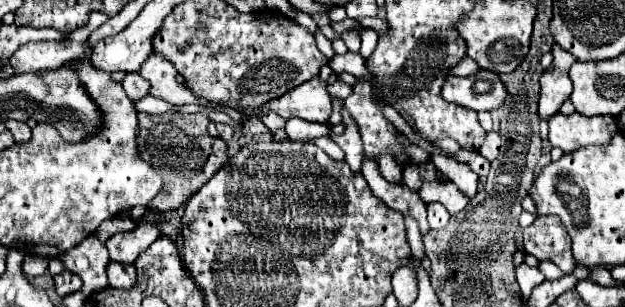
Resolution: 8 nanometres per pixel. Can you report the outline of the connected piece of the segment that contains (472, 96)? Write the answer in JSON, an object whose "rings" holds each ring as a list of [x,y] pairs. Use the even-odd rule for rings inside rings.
{"rings":[[[477,71],[469,77],[449,77],[441,87],[441,95],[449,103],[457,103],[473,111],[493,111],[505,101],[507,91],[499,75]]]}

